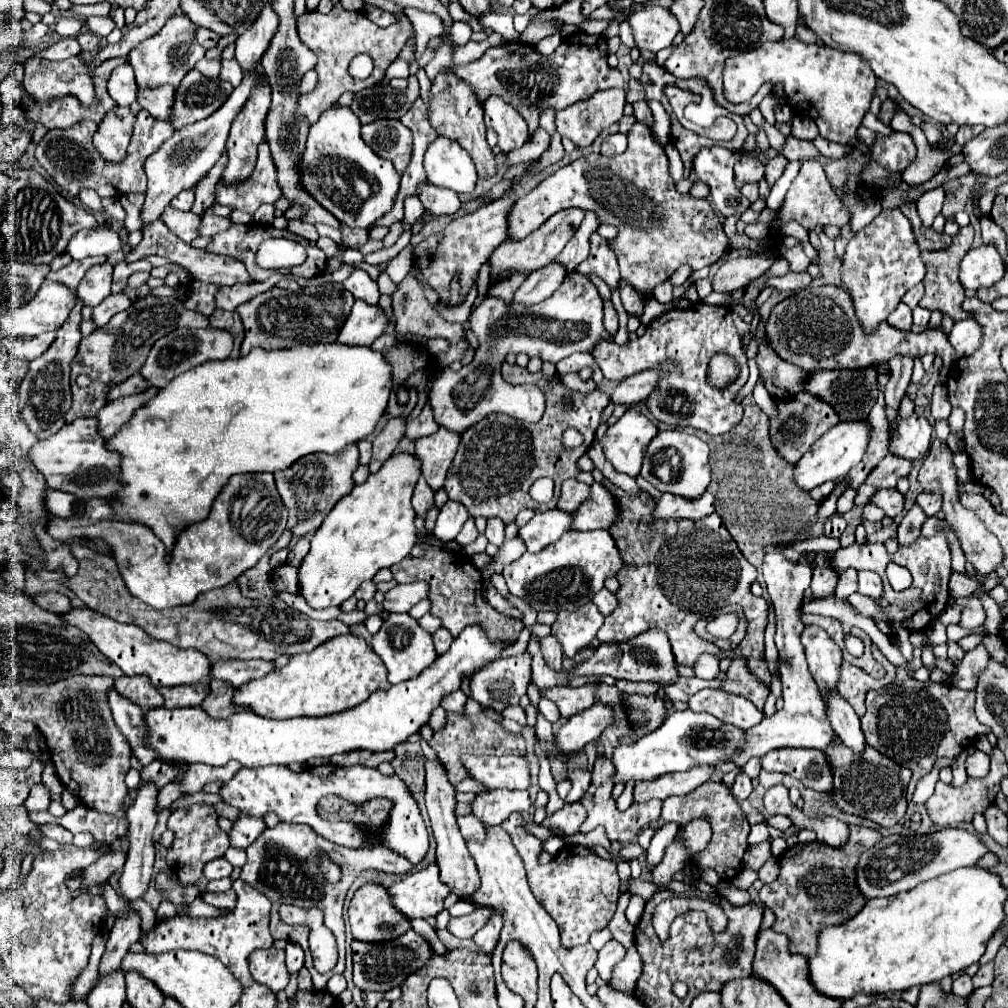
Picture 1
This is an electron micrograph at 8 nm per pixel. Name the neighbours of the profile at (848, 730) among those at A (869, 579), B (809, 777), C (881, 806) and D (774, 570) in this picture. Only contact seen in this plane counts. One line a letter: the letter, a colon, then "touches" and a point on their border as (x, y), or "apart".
A: apart
B: apart
C: touches (851, 749)
D: touches (829, 721)

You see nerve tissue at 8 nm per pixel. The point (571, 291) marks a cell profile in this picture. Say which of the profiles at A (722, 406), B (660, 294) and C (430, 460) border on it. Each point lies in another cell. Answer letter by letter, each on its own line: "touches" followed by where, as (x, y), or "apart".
A: touches (597, 342)
B: apart
C: touches (450, 429)

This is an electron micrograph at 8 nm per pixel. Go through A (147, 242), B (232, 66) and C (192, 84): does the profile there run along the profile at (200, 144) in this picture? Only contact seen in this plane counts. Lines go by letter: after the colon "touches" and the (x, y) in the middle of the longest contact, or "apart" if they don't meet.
A: touches (152, 221)
B: touches (240, 81)
C: touches (209, 114)

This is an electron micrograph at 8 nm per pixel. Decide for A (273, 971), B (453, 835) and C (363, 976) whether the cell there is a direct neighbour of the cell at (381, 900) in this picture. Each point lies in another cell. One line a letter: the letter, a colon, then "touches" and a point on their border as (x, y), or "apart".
A: apart
B: apart
C: touches (380, 941)

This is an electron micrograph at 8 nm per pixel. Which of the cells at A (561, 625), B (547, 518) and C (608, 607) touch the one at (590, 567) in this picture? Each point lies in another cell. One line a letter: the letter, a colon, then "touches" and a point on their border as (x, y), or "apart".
A: touches (574, 607)
B: touches (550, 543)
C: touches (596, 593)

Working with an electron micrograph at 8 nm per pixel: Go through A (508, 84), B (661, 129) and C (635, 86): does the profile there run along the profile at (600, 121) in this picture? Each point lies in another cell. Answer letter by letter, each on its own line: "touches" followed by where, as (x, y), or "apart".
A: touches (606, 88)
B: apart
C: touches (625, 95)

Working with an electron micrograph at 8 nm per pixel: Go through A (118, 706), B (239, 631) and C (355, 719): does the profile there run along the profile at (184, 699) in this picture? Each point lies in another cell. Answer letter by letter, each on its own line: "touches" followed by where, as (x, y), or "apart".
A: apart
B: apart
C: touches (181, 706)

